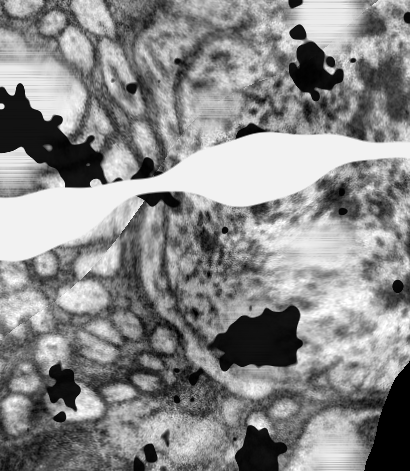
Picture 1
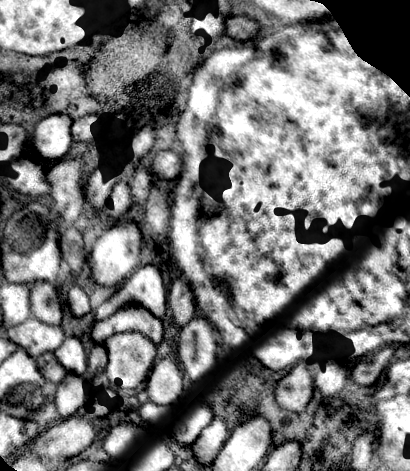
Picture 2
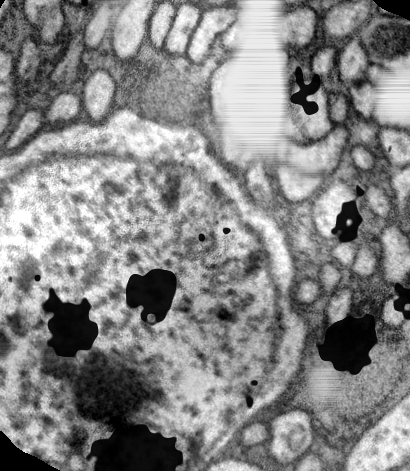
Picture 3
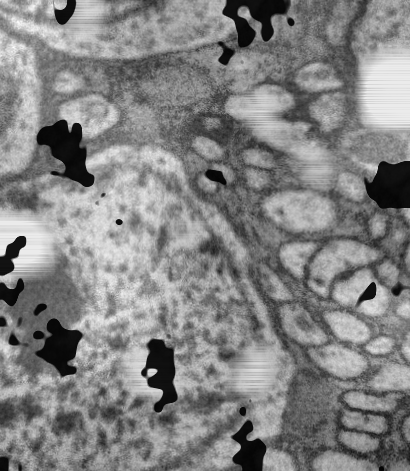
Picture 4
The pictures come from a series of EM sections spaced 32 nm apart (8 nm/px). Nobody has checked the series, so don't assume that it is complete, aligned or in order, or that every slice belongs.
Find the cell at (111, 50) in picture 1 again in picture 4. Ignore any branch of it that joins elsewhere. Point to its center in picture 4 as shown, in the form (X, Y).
(295, 322)

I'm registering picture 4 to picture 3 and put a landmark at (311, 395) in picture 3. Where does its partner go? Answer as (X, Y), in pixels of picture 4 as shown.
(138, 118)

